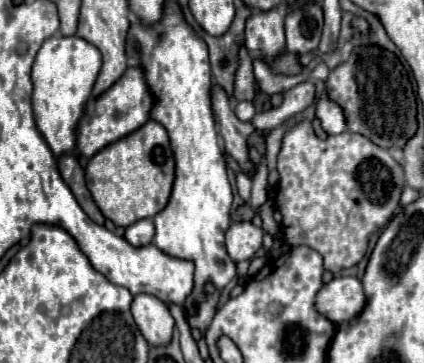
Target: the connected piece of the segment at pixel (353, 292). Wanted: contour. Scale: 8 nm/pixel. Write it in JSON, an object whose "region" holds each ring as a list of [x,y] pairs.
{"region":[[[334,277],[316,295],[316,307],[332,323],[352,321],[366,307],[366,293],[358,277]]]}

